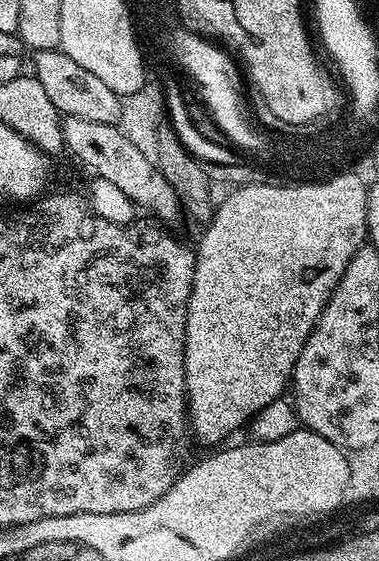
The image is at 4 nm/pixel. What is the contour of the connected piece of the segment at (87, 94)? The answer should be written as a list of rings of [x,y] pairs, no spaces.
[[[35,50],[31,55],[38,68],[38,79],[44,85],[44,92],[58,112],[64,116],[80,116],[81,119],[94,120],[109,126],[119,125],[122,121],[121,97],[112,92],[108,84],[97,79],[88,69],[81,67],[70,56],[56,50]]]

